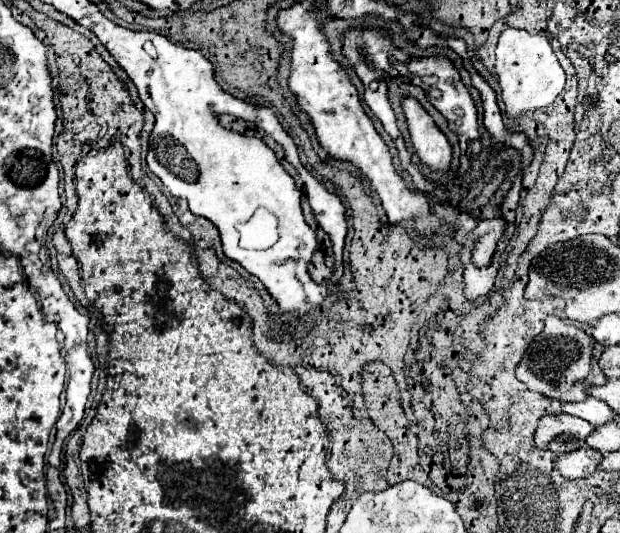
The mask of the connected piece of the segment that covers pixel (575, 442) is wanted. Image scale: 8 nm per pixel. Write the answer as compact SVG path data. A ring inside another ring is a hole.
M548 414L538 420L534 432L534 446L554 454L570 452L584 446L584 438L592 432L592 424L576 416Z

